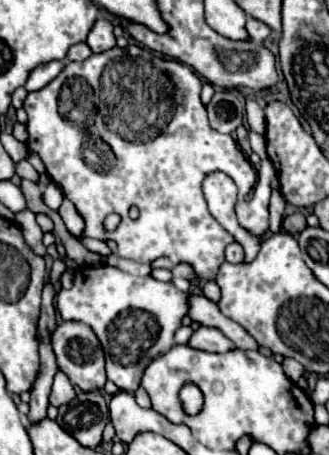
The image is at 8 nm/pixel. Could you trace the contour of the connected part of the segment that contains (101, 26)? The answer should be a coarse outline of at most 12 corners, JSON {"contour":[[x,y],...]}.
{"contour":[[98,19],[86,43],[92,53],[112,49],[116,37],[112,23]]}

